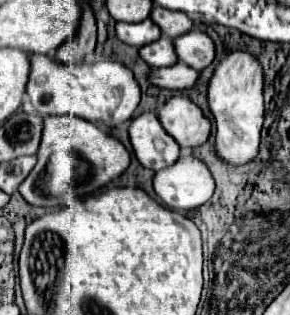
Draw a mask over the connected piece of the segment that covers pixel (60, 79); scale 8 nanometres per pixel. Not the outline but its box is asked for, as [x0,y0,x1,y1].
[27,54,141,126]

